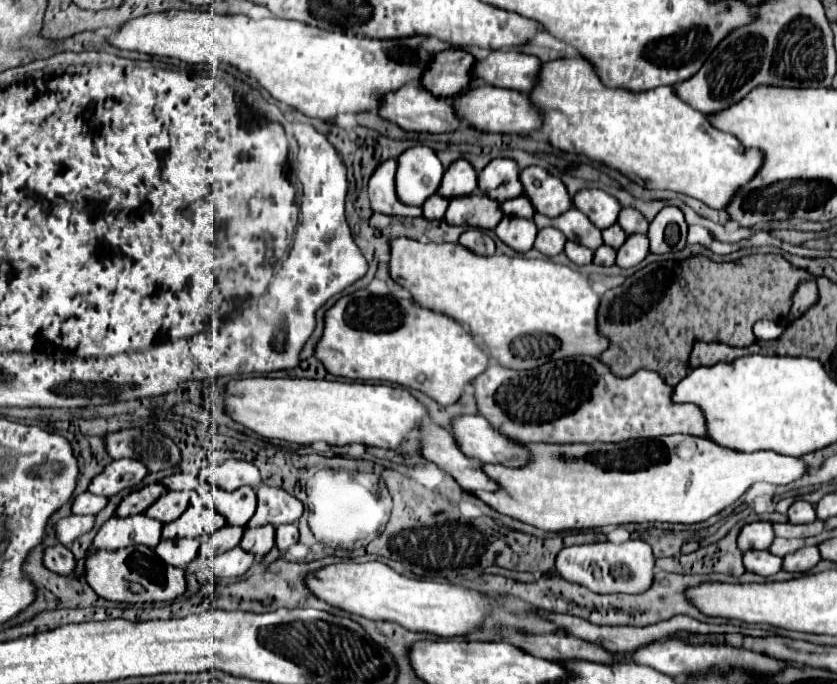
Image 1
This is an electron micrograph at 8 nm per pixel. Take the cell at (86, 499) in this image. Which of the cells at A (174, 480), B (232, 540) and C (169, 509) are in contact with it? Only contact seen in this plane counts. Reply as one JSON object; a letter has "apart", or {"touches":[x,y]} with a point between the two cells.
{"A":"apart","B":"apart","C":"apart"}

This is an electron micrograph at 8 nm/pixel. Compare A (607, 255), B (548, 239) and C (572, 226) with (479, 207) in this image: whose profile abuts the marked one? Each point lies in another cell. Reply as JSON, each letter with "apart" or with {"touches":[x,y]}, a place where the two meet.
{"A":"apart","B":"apart","C":"apart"}

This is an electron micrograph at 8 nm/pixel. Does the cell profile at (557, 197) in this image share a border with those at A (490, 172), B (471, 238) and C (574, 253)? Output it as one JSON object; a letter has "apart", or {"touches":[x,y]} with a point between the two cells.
{"A":{"touches":[519,181]},"B":"apart","C":"apart"}

